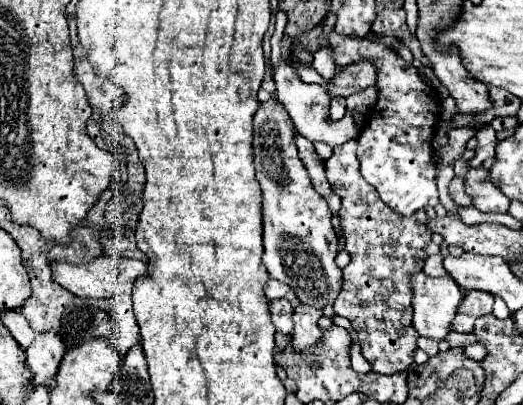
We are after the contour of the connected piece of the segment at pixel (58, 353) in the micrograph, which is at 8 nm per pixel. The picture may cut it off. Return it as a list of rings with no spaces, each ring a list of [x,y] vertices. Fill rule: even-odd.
[[[41,333],[35,337],[31,347],[25,351],[25,367],[31,371],[29,387],[47,387],[49,379],[57,375],[65,345],[59,333]]]

